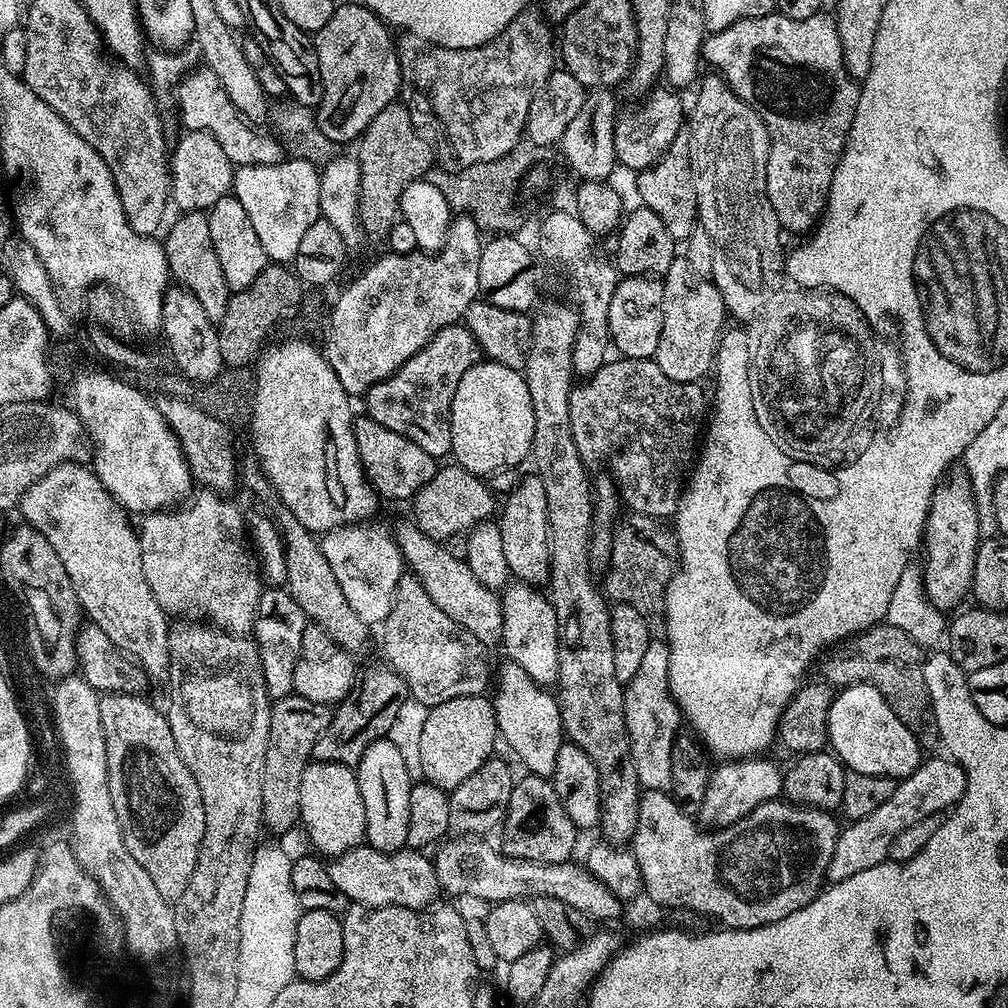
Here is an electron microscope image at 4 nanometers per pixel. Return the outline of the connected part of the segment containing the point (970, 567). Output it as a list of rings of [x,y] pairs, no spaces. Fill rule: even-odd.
[[[949,475],[932,495],[922,537],[924,593],[933,606],[941,610],[959,609],[964,595],[967,597],[971,593],[976,552],[982,543],[981,509],[972,492],[971,479],[967,475],[959,475]]]

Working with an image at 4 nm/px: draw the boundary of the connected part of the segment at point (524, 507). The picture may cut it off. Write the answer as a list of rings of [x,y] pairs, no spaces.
[[[525,475],[520,484],[514,487],[513,492],[503,497],[502,507],[498,512],[498,523],[502,534],[503,553],[506,554],[506,563],[511,575],[521,584],[547,585],[550,546],[546,518],[546,489],[542,486],[539,476]]]

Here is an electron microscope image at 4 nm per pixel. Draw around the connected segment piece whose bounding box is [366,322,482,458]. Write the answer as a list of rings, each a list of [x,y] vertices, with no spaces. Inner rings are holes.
[[[463,323],[443,328],[414,358],[410,358],[390,378],[378,382],[366,393],[366,414],[374,422],[418,442],[426,454],[437,458],[447,457],[452,451],[452,424],[448,421],[452,413],[454,390],[462,382],[462,374],[470,370],[481,359],[480,347],[474,334]]]

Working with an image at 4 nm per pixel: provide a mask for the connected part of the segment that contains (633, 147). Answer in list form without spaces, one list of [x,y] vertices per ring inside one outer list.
[[[653,91],[643,97],[641,108],[632,108],[629,112],[621,111],[613,126],[614,150],[617,161],[628,168],[643,170],[651,168],[660,161],[660,157],[667,152],[676,136],[681,135],[686,124],[686,104],[679,100],[677,93]]]

